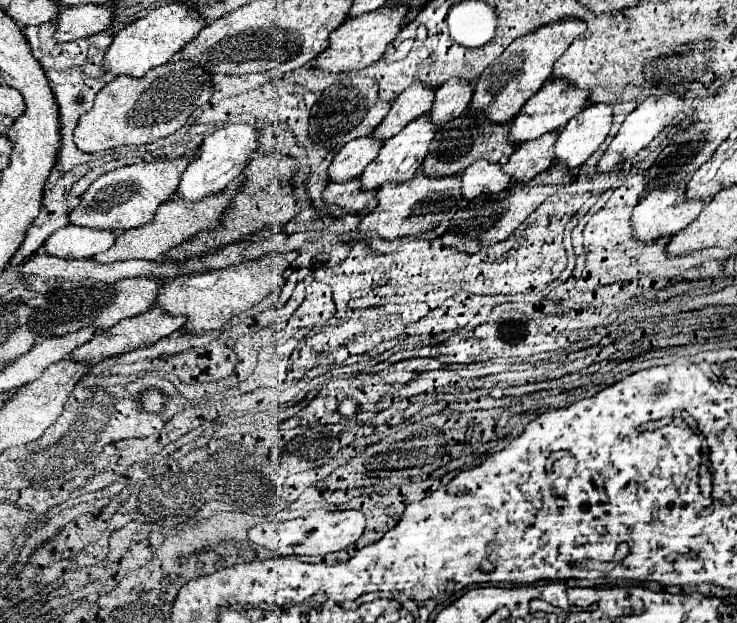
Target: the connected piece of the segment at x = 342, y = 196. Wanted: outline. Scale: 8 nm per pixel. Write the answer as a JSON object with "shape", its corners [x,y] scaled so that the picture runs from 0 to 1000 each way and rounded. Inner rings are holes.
{"shape":[[[475,289],[469,295],[453,295],[453,292],[445,295],[445,302],[440,305],[440,318],[445,324],[456,324],[475,343],[483,340],[486,347],[502,343],[510,331],[510,308],[488,305],[486,289]]]}

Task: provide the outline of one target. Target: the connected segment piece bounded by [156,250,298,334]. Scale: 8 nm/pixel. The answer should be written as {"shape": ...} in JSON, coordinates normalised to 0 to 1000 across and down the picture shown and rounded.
{"shape":[[[366,404],[355,414],[328,421],[323,427],[301,430],[301,433],[282,433],[277,440],[250,440],[236,449],[225,449],[212,491],[220,491],[228,504],[250,504],[255,517],[250,520],[252,533],[274,536],[280,530],[299,530],[315,507],[328,504],[336,494],[353,488],[366,469],[380,465],[388,456],[388,433],[402,417],[404,404]]]}

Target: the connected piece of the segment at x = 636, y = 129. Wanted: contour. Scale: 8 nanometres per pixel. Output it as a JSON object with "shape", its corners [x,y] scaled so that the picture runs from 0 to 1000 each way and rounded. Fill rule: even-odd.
{"shape":[[[904,151],[904,154],[898,154],[898,157],[877,157],[858,183],[849,186],[847,199],[841,202],[839,218],[830,225],[828,238],[822,241],[822,247],[820,247],[817,257],[811,260],[809,273],[811,273],[811,276],[825,276],[825,273],[830,273],[830,266],[836,266],[839,260],[863,250],[871,238],[877,238],[877,234],[898,212],[898,205],[901,205],[906,196],[912,196],[915,183],[917,183],[925,170],[928,170],[928,161],[925,161],[923,154],[917,154],[917,151]]]}

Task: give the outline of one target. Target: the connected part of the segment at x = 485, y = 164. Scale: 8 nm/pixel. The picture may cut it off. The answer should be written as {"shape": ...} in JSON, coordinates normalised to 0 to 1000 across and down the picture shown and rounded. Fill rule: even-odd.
{"shape":[[[646,257],[627,279],[627,315],[632,321],[643,321],[651,311],[662,311],[662,308],[673,311],[684,305],[692,292],[695,286],[681,279],[676,260]]]}

